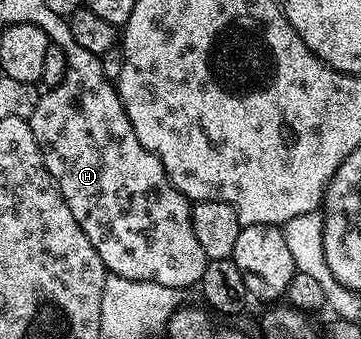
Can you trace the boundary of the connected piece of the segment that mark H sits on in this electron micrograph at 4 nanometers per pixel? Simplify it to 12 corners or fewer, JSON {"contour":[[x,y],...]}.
{"contour":[[65,52],[29,123],[110,275],[184,290],[192,201],[102,59]]}

